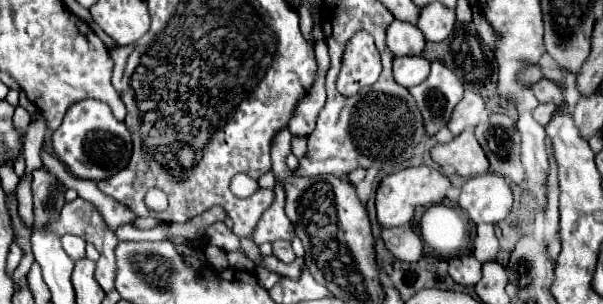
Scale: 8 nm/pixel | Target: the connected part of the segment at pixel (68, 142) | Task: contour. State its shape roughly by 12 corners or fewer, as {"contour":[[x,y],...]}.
{"contour":[[74,103],[52,135],[80,179],[122,171],[132,139],[106,103]]}

